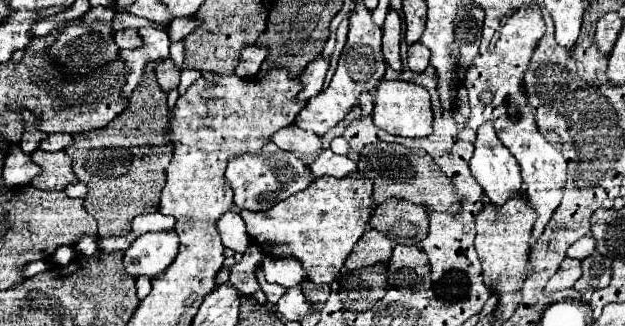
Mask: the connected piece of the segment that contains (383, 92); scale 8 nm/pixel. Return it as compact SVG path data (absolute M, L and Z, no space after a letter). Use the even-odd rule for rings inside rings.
M381 80L377 86L377 96L375 96L373 124L389 134L395 134L395 136L407 136L407 138L429 136L431 124L433 124L429 92L423 86L413 84L413 82Z

